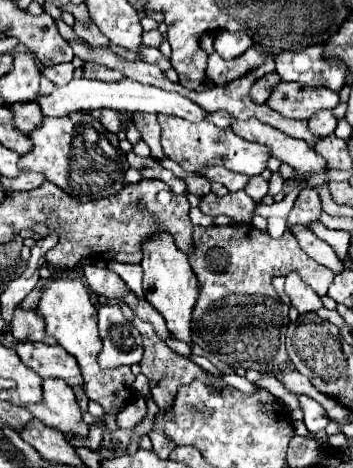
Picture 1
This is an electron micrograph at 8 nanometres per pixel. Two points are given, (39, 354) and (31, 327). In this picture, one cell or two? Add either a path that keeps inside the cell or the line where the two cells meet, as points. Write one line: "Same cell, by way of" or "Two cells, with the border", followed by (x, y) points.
Two cells, with the border (11, 339), (15, 340), (15, 342), (31, 341), (42, 342), (44, 343), (44, 345), (49, 346), (59, 346)

